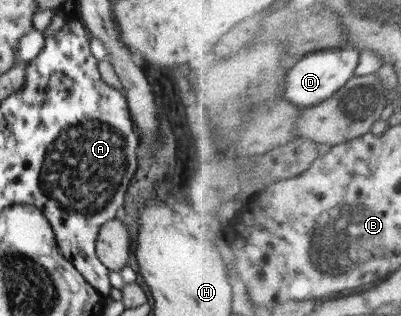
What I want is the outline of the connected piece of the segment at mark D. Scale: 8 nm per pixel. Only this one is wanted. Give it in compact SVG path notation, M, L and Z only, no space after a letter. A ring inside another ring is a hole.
M338 48L333 52L315 52L303 56L289 68L283 83L283 99L299 107L307 108L331 98L341 86L345 86L355 75L359 64L359 51L355 48Z

